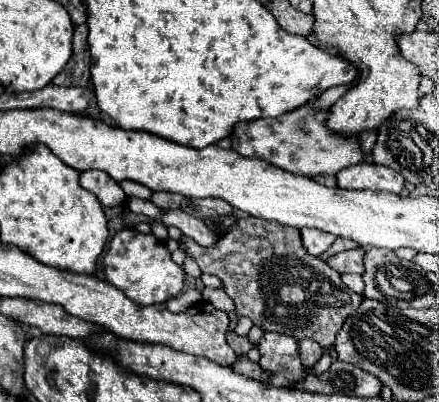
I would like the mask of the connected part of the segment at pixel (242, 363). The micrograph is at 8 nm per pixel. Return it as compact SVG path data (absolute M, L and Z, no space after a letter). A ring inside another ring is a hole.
M238 358L238 362L234 362L232 368L234 368L236 372L248 376L248 378L254 378L254 380L260 380L260 378L262 378L262 368L260 368L256 362L248 360L248 358Z

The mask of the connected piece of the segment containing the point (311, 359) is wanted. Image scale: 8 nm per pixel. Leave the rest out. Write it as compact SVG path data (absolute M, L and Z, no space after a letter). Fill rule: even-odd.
M300 340L300 358L304 366L312 366L322 358L322 348L314 340Z

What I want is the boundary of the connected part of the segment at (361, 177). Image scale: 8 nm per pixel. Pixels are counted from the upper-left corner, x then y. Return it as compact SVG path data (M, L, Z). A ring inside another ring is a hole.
M362 162L356 166L342 168L336 174L340 188L356 188L356 190L380 190L380 192L402 192L404 178L388 166L380 166L374 162Z

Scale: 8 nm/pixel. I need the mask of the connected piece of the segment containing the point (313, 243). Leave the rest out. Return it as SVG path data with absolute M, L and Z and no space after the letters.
M304 228L302 232L302 244L308 250L308 254L312 256L320 256L322 252L326 252L330 248L330 244L336 240L336 236L330 236L322 230L316 228Z

